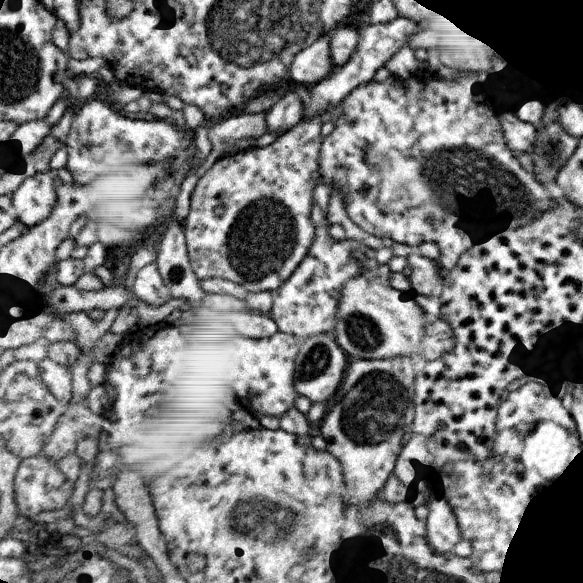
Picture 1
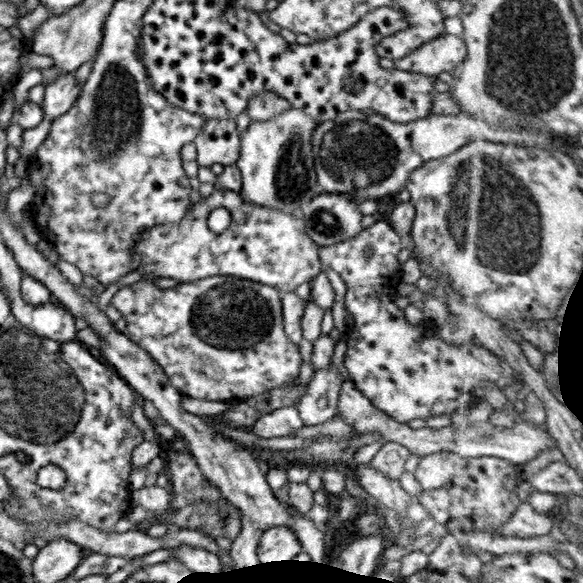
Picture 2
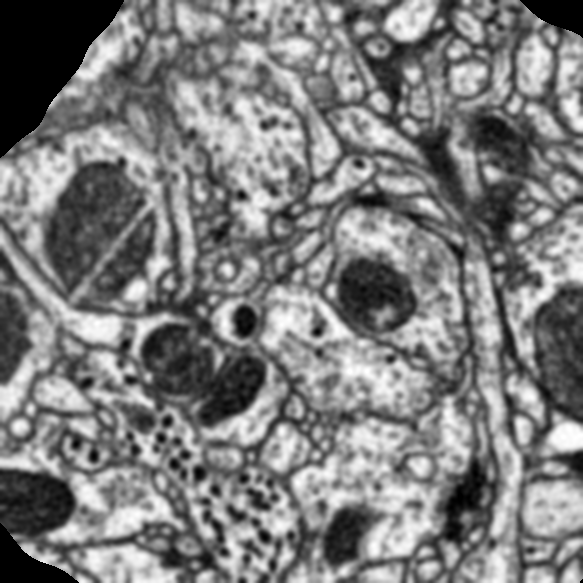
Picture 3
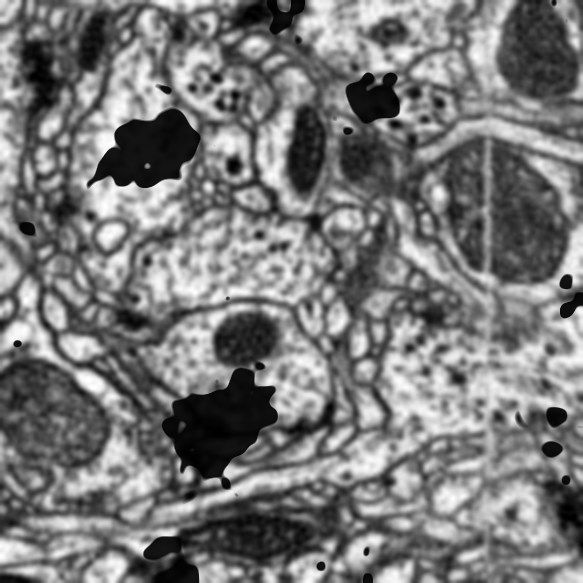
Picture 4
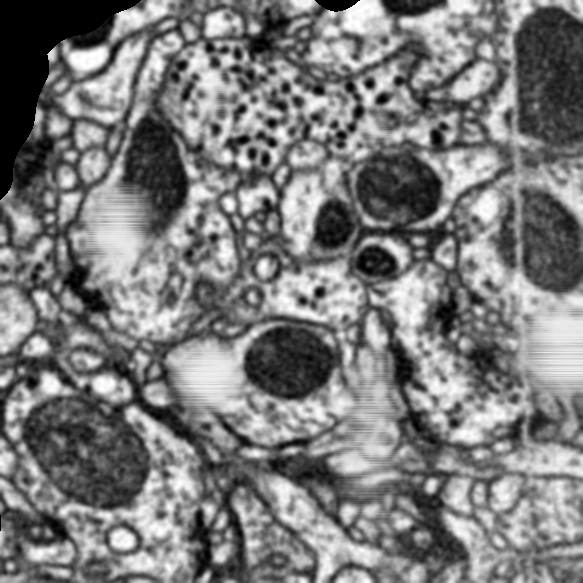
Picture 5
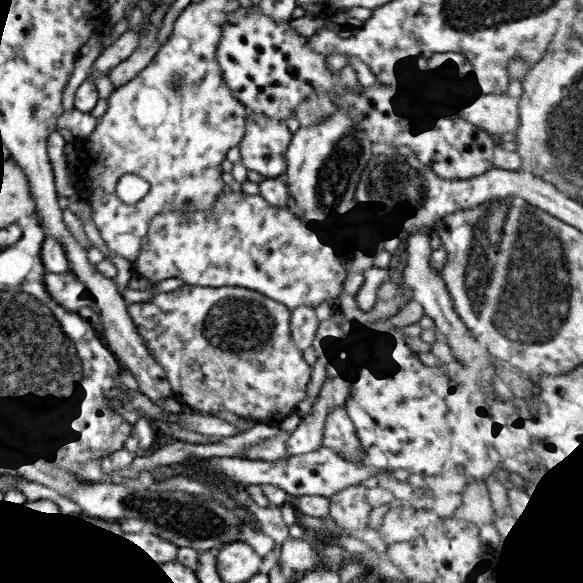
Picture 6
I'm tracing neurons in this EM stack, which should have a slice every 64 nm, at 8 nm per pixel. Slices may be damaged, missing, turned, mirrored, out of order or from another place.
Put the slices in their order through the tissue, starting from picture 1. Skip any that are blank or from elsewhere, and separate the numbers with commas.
1, 5, 2, 3, 6, 4

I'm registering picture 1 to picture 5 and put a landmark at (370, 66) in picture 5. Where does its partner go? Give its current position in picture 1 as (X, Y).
(498, 434)

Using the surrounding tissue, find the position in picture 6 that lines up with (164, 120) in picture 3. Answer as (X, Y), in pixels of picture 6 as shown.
(503, 407)

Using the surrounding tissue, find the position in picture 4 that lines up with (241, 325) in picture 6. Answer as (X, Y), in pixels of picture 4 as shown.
(251, 337)

